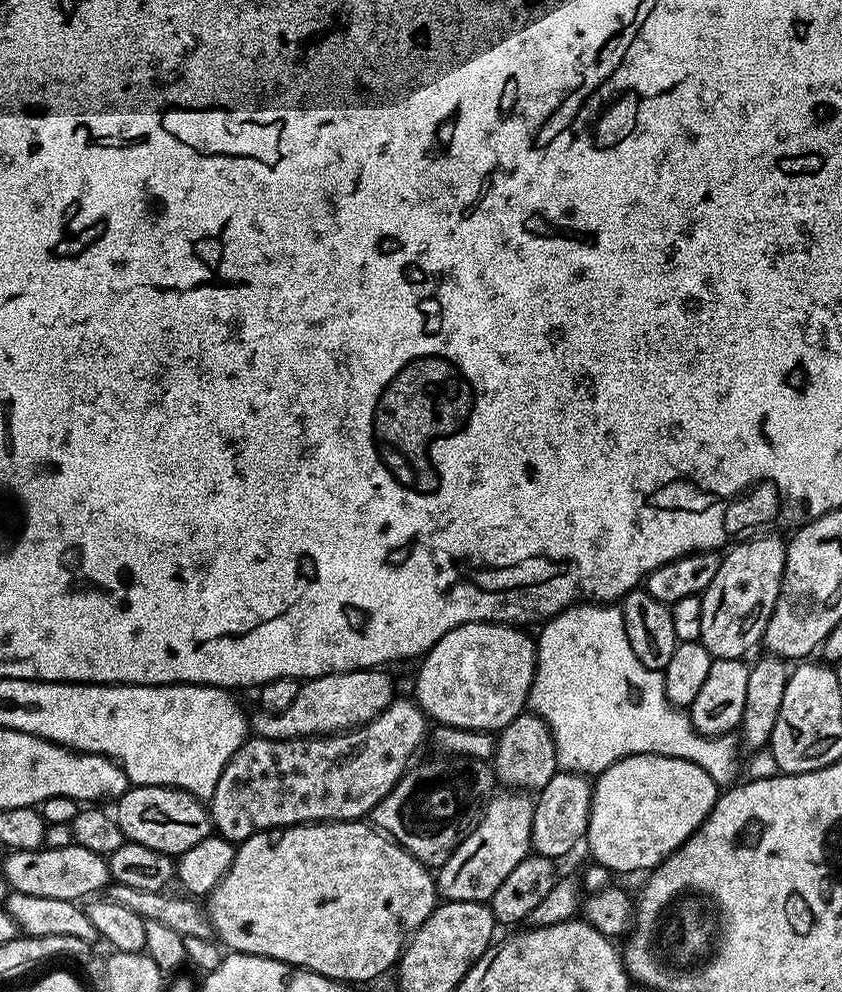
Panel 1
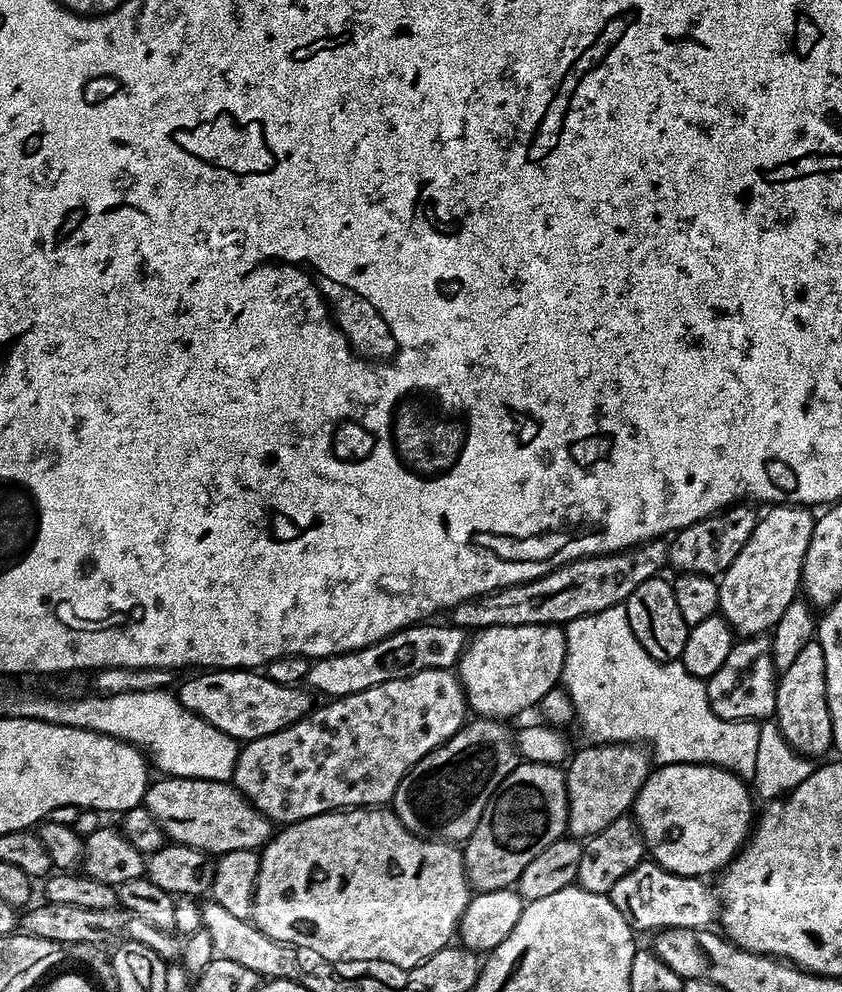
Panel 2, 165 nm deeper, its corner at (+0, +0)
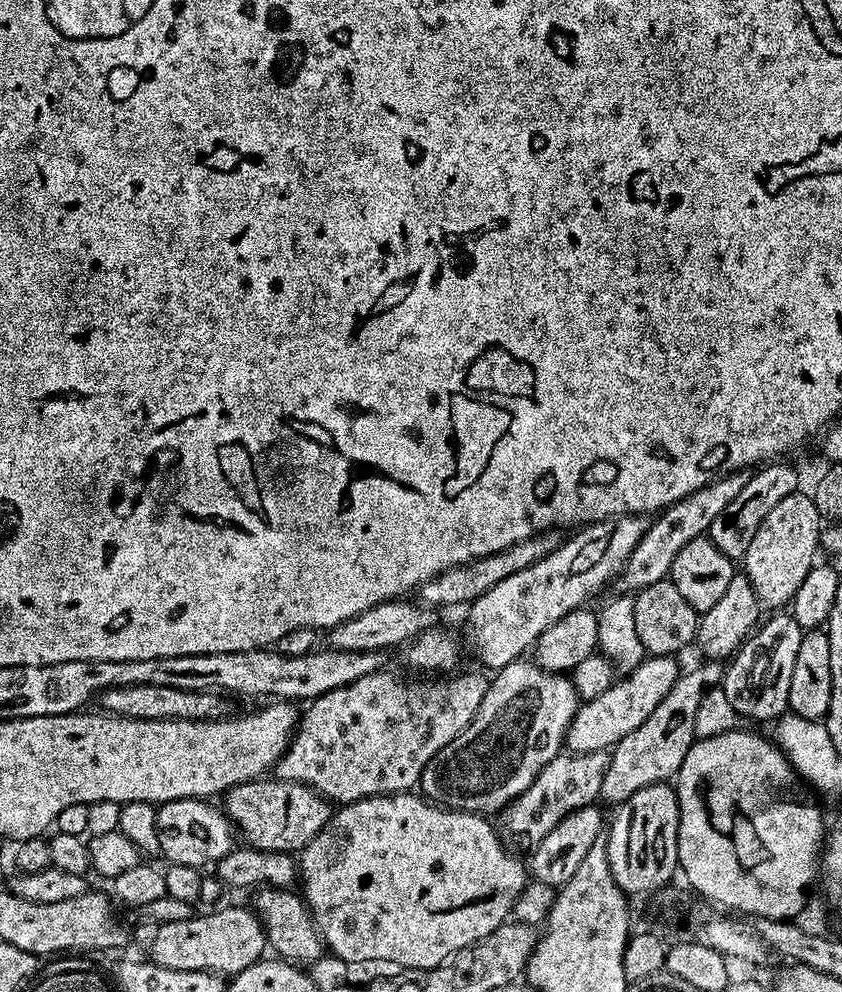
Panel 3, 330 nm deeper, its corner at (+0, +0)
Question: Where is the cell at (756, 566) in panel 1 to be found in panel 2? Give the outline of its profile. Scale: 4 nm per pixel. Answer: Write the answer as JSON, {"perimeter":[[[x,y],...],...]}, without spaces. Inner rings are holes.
{"perimeter":[[[777,504],[767,511],[757,519],[746,546],[738,550],[738,558],[718,580],[719,615],[740,638],[771,633],[786,606],[797,599],[806,550],[810,550],[810,534],[816,525],[816,516],[798,504]]]}

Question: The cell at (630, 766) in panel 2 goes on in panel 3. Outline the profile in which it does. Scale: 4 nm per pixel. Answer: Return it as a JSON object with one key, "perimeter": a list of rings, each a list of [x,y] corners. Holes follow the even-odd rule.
{"perimeter":[[[704,662],[701,668],[693,672],[685,671],[674,682],[670,694],[658,702],[654,714],[638,726],[638,730],[630,730],[626,738],[622,738],[610,749],[608,765],[604,767],[604,777],[600,783],[600,800],[603,803],[619,806],[630,798],[630,794],[638,794],[651,784],[662,784],[671,781],[678,774],[690,746],[697,739],[696,715],[705,692],[717,687],[723,681],[725,665],[720,662]]]}

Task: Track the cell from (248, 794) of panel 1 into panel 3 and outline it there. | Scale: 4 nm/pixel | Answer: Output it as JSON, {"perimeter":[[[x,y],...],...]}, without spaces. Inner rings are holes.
{"perimeter":[[[388,671],[366,674],[350,686],[330,690],[311,701],[299,717],[288,749],[276,763],[275,775],[310,786],[340,806],[368,796],[415,789],[430,758],[454,742],[478,714],[489,677],[480,671],[411,680]]]}

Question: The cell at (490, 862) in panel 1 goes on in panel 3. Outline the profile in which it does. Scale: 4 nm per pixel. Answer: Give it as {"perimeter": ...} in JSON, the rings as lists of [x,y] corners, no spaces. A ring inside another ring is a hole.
{"perimeter":[[[582,752],[579,754],[561,754],[556,756],[518,794],[498,813],[498,835],[505,845],[512,850],[525,848],[531,850],[574,810],[584,808],[587,804],[596,804],[600,800],[600,783],[604,777],[604,767],[608,765],[609,753]]]}

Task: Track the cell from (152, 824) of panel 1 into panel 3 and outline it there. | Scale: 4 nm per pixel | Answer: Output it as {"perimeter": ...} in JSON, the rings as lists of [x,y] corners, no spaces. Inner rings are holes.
{"perimeter":[[[279,778],[268,779],[247,780],[228,789],[222,796],[224,813],[238,829],[247,847],[299,854],[327,826],[332,818],[333,805],[310,786]]]}

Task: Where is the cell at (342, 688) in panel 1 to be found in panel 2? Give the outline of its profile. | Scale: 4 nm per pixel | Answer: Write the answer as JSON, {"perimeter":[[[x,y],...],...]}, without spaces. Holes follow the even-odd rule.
{"perimeter":[[[218,668],[215,670],[204,670],[199,674],[189,676],[192,677],[178,689],[181,706],[194,714],[198,714],[198,718],[210,722],[210,726],[230,734],[238,742],[266,738],[266,734],[274,734],[286,726],[298,722],[304,716],[307,716],[314,707],[314,701],[311,700],[313,697],[303,687],[278,686],[278,682],[270,682],[267,674],[260,670]]]}

